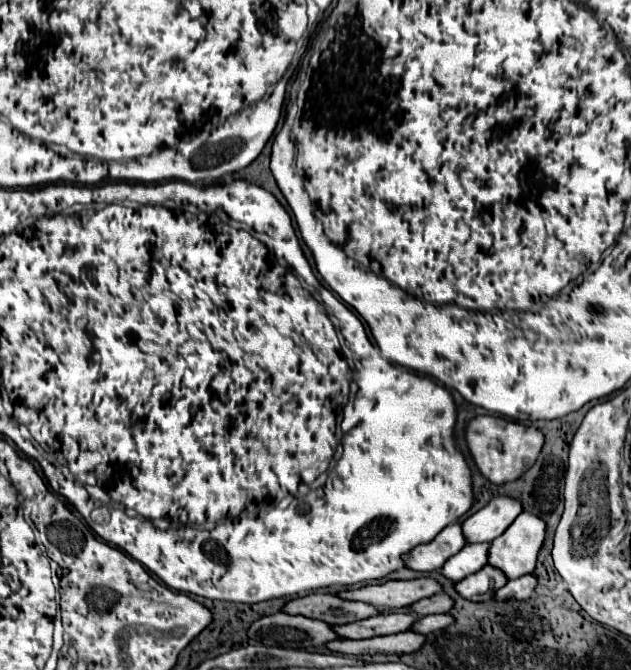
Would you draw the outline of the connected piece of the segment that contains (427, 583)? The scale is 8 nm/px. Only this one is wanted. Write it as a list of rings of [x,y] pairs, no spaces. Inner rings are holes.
[[[421,577],[411,581],[385,581],[377,585],[365,585],[353,591],[341,591],[339,597],[351,601],[365,601],[381,609],[403,609],[425,597],[443,591],[443,585],[433,577]]]

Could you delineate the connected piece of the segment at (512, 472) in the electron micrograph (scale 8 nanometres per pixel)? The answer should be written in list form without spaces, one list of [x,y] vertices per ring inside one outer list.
[[[479,415],[467,427],[467,445],[479,467],[479,471],[493,483],[501,485],[507,481],[519,479],[539,457],[545,435],[537,427],[527,427],[515,421],[509,421],[501,415]]]

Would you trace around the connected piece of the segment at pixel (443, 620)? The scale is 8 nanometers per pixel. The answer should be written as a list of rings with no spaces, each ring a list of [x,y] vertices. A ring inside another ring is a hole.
[[[445,613],[445,615],[429,615],[429,617],[421,617],[411,629],[417,631],[417,633],[427,635],[427,633],[433,633],[433,631],[449,627],[449,623],[453,623],[453,617],[449,613]]]

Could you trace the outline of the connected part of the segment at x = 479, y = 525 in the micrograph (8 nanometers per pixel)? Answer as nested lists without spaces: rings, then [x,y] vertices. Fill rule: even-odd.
[[[499,495],[499,497],[491,499],[483,509],[479,509],[477,513],[469,515],[463,521],[465,539],[469,543],[493,541],[515,521],[515,517],[521,511],[523,511],[521,501],[517,501],[509,495]]]

